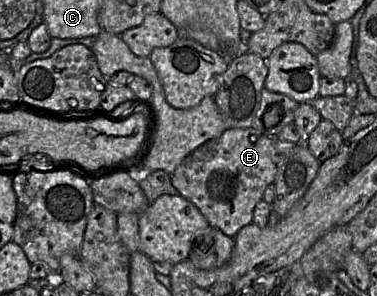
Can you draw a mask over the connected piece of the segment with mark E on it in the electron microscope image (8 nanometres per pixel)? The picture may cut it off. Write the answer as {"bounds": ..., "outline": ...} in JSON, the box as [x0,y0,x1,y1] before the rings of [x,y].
{"bounds":[171,128,277,237],"outline":[[[227,128],[219,137],[209,140],[190,153],[171,175],[171,183],[180,196],[193,203],[209,225],[230,237],[253,221],[256,204],[263,199],[266,187],[275,181],[277,165],[272,160],[275,139],[249,128]]]}

